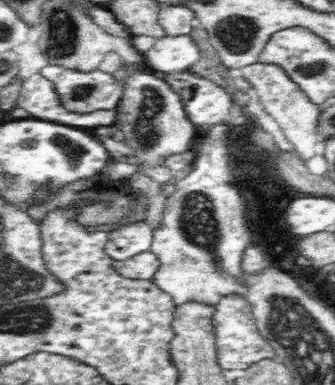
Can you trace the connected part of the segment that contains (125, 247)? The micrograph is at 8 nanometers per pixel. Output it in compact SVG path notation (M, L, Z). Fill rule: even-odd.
M151 224L128 225L109 234L105 251L110 258L122 262L149 250L152 242Z

